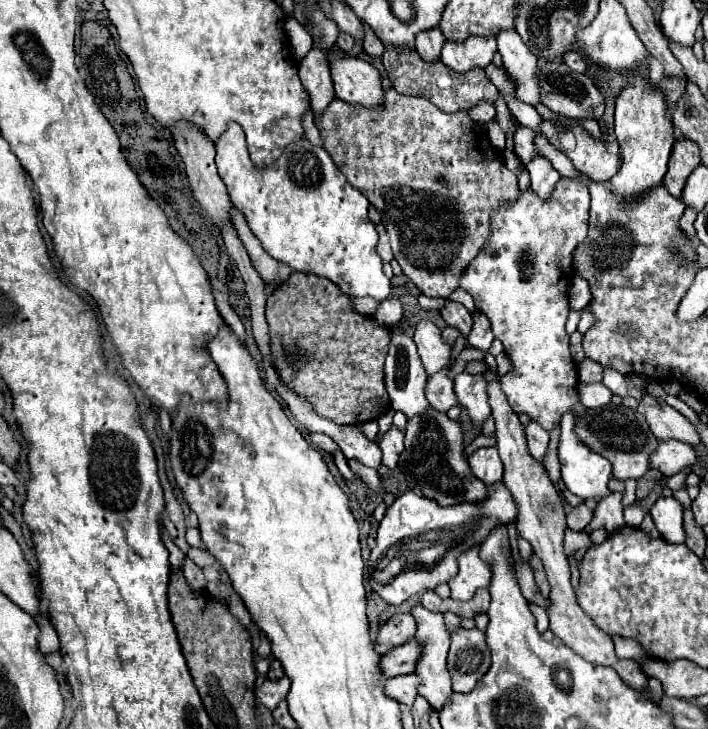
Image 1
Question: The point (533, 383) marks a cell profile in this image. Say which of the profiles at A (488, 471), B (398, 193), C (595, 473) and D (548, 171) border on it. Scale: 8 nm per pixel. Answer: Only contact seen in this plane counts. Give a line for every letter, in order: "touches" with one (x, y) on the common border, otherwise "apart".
A: apart
B: touches (488, 236)
C: touches (565, 414)
D: touches (550, 192)

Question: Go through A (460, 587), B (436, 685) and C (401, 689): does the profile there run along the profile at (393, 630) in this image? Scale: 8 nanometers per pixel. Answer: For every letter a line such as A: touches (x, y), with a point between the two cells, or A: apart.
A: apart
B: touches (415, 624)
C: apart

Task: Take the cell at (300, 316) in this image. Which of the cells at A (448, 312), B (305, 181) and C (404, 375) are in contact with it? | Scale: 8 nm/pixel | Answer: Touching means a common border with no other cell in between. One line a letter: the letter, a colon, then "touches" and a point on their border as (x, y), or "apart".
A: apart
B: touches (328, 279)
C: touches (384, 372)

